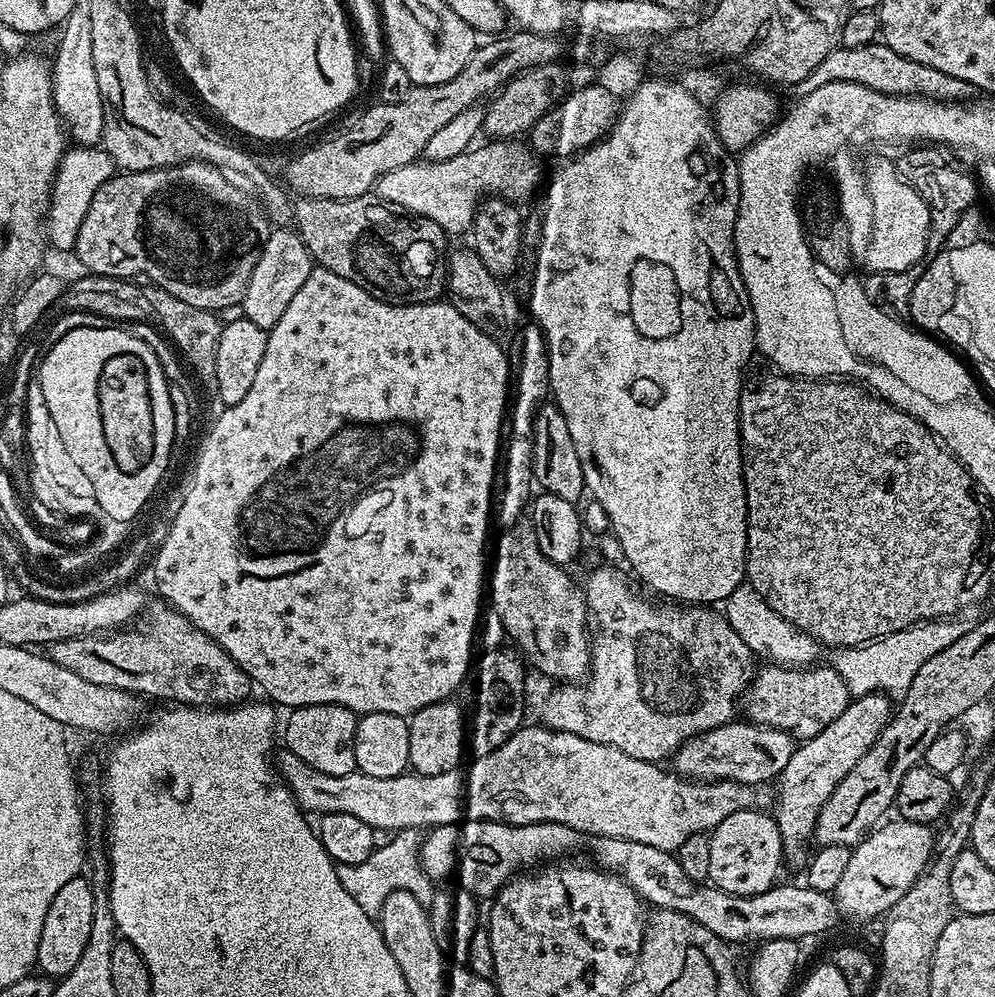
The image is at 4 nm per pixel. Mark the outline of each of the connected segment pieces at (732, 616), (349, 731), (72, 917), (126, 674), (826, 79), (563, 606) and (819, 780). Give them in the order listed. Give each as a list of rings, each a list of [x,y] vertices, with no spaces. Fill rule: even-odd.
[[[750,583],[740,584],[734,593],[723,601],[722,615],[730,622],[731,629],[757,657],[766,656],[765,659],[783,664],[785,667],[809,667],[819,661],[817,658],[822,651],[820,642],[798,630],[792,623],[786,622],[770,607],[767,597],[758,594]]]
[[[311,704],[291,709],[287,715],[288,721],[282,724],[283,747],[287,751],[298,754],[306,766],[314,766],[314,770],[322,770],[322,774],[341,776],[356,771],[354,734],[357,713],[337,704]]]
[[[78,875],[70,878],[70,882],[54,894],[54,902],[50,902],[50,910],[46,910],[46,922],[42,922],[42,938],[38,938],[36,955],[36,964],[43,975],[63,978],[78,966],[78,958],[82,958],[82,950],[86,950],[86,942],[90,942],[90,922],[94,922],[92,885],[83,875]]]
[[[158,604],[158,607],[149,609],[143,620],[144,624],[137,623],[105,636],[79,636],[54,642],[47,645],[46,654],[51,660],[58,662],[58,666],[66,666],[66,670],[78,674],[78,678],[86,678],[86,682],[117,688],[123,692],[134,692],[141,698],[153,696],[156,700],[164,700],[160,702],[201,708],[231,708],[245,703],[251,697],[248,695],[254,692],[252,680],[213,639],[205,632],[193,628],[191,622],[175,608]]]
[[[883,42],[845,48],[837,46],[802,82],[795,84],[797,93],[803,94],[818,90],[818,86],[826,86],[829,82],[858,82],[862,86],[883,92],[885,96],[906,96],[923,98],[941,102],[967,102],[977,95],[978,90],[970,82],[962,82],[953,76],[942,74],[942,70],[934,70],[930,66],[922,66],[922,62],[914,62]]]
[[[521,518],[515,524],[507,525],[503,531],[497,540],[495,537],[496,553],[490,556],[490,579],[486,588],[490,600],[492,596],[491,611],[502,622],[505,637],[519,649],[531,667],[533,664],[542,675],[553,676],[556,682],[583,681],[592,666],[590,617],[583,591],[564,573],[567,571],[561,565],[550,562],[550,558],[542,554],[542,546],[538,546],[538,534],[534,534],[531,519]]]
[[[868,692],[865,696],[857,696],[822,730],[822,734],[814,734],[803,741],[786,762],[786,770],[774,781],[776,787],[776,809],[770,815],[778,826],[778,834],[782,838],[784,859],[790,865],[805,863],[809,855],[808,840],[816,835],[816,823],[822,806],[834,794],[838,782],[858,766],[862,754],[874,746],[874,742],[882,734],[882,730],[892,719],[894,704],[885,693]]]

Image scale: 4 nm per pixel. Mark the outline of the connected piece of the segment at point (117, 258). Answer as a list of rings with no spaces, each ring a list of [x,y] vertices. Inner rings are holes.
[[[190,162],[172,168],[151,168],[145,172],[125,172],[108,180],[94,194],[90,210],[78,230],[74,256],[91,275],[113,278],[149,276],[157,288],[190,302],[190,306],[221,310],[231,300],[239,301],[246,294],[254,262],[260,257],[260,245],[270,231],[270,221],[257,197],[244,196],[240,200],[240,224],[232,228],[232,212],[224,204],[216,204],[212,196],[232,196],[236,188],[225,173],[214,164]],[[240,256],[240,277],[232,276],[232,260]]]

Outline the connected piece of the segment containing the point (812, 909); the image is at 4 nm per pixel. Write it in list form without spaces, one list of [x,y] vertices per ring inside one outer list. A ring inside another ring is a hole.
[[[588,836],[586,842],[595,867],[621,876],[653,909],[665,908],[686,914],[725,942],[763,942],[774,938],[799,941],[800,936],[820,936],[830,931],[836,919],[842,916],[835,899],[829,893],[819,892],[803,883],[780,882],[762,894],[739,896],[711,883],[686,878],[686,870],[682,870],[675,855],[666,850],[658,850],[658,846],[646,846],[646,842],[630,842],[626,838],[613,836]]]

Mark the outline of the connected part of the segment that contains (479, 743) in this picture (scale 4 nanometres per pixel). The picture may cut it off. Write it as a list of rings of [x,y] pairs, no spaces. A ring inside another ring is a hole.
[[[492,646],[479,653],[466,681],[466,744],[473,757],[485,756],[507,742],[525,723],[524,668],[521,653],[512,646]]]

